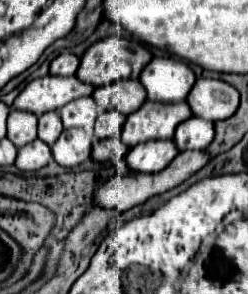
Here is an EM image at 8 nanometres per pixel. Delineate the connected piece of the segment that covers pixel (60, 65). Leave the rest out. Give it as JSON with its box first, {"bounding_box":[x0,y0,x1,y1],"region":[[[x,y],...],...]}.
{"bounding_box":[51,54,79,76],"region":[[[61,54],[51,62],[51,74],[61,76],[73,76],[79,68],[79,56],[75,54]]]}

